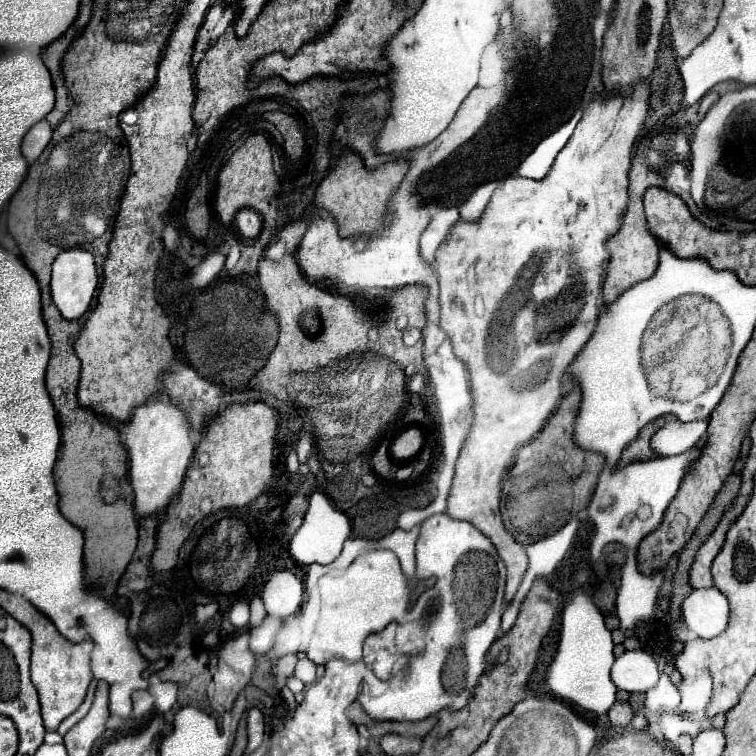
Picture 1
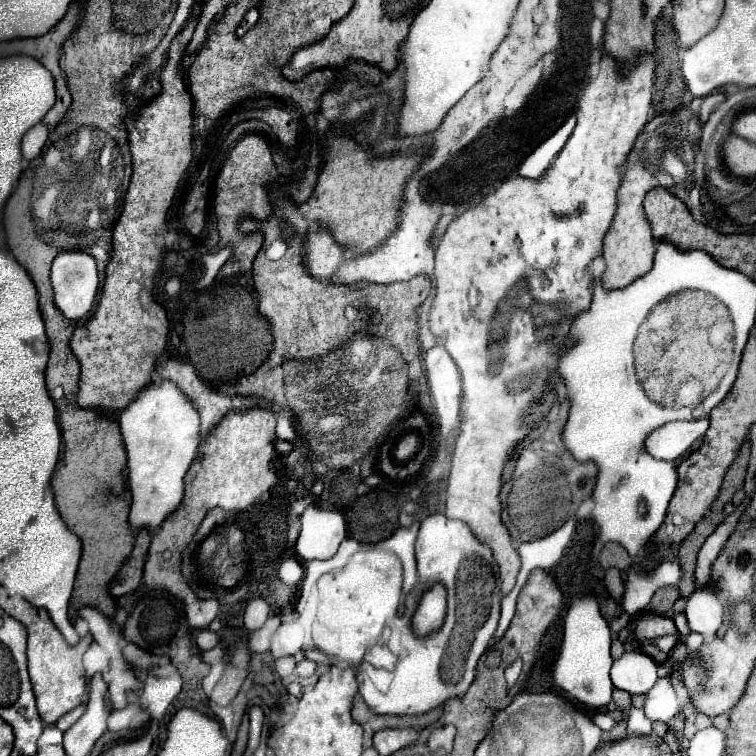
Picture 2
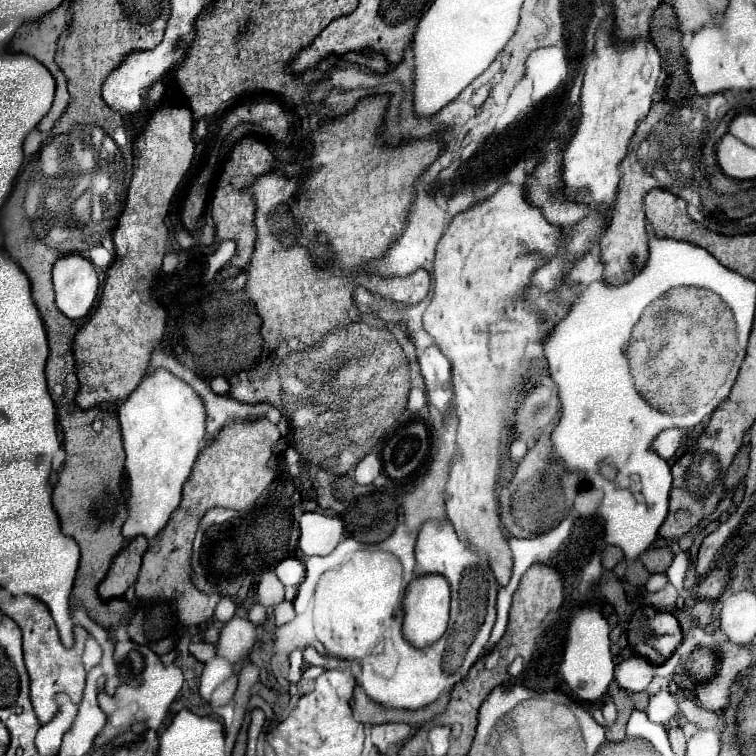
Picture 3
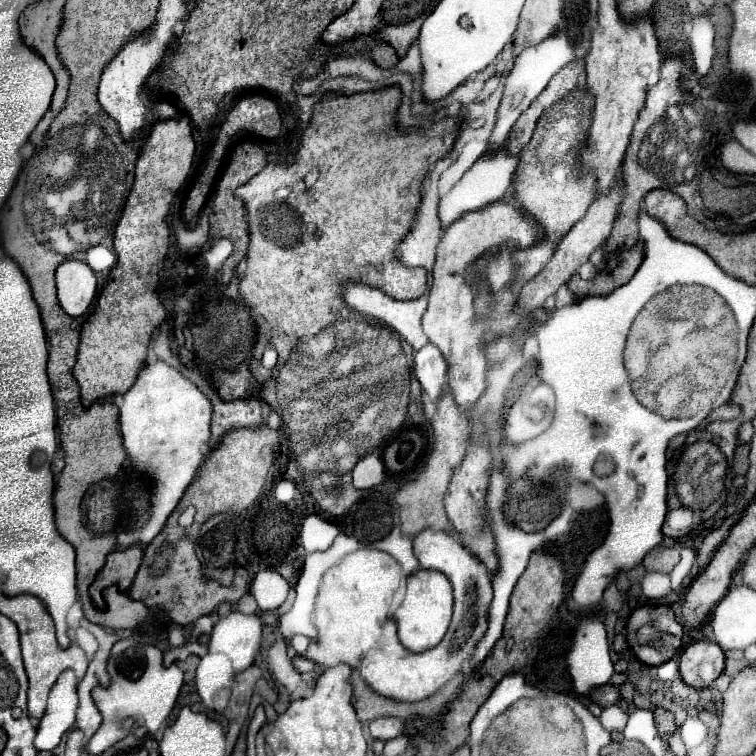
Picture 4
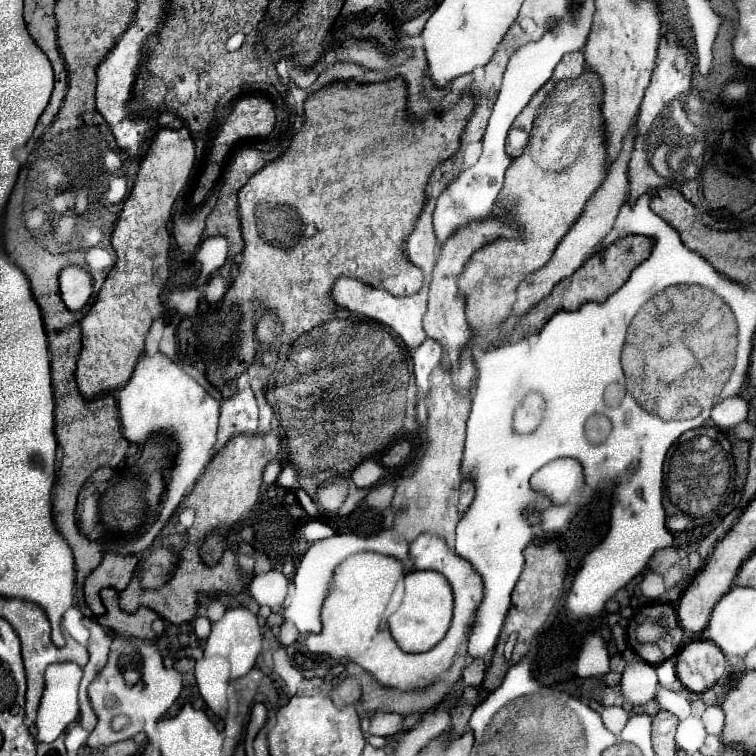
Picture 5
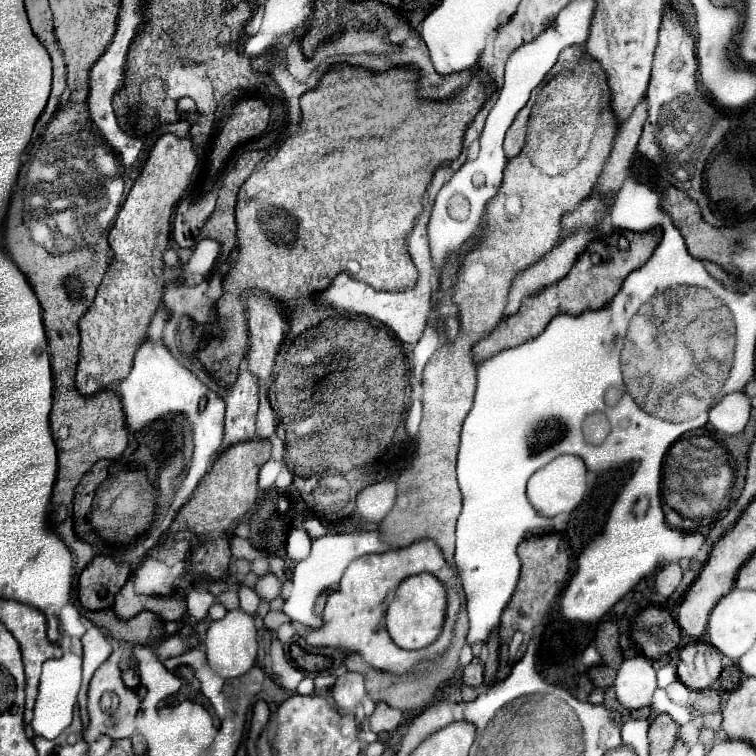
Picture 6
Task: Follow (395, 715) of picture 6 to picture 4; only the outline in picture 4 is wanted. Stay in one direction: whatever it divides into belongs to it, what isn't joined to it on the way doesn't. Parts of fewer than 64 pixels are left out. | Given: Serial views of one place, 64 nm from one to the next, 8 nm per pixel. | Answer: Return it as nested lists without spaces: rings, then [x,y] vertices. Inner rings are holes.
[[[378,718],[370,722],[370,734],[374,740],[388,742],[392,738],[402,736],[404,732],[404,722],[400,718]]]

